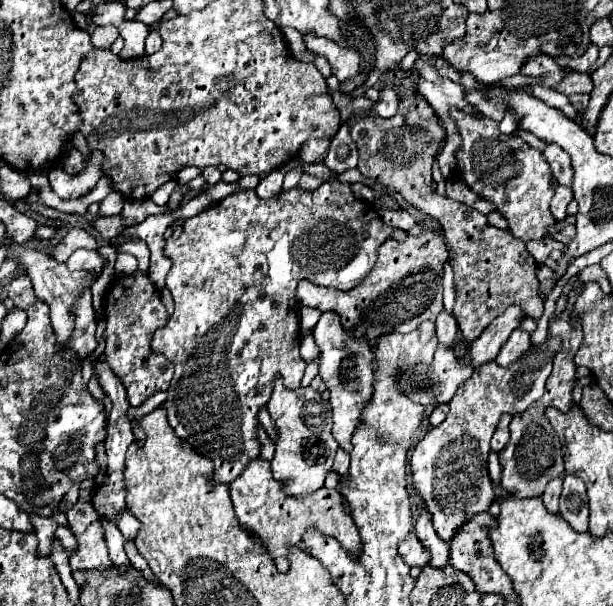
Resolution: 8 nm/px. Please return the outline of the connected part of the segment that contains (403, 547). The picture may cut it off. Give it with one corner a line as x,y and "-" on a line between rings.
413,533
399,543
399,555
405,559
407,565
417,565
417,567
425,567
429,559
429,553

